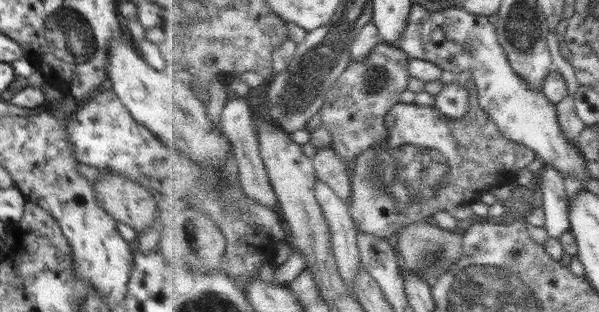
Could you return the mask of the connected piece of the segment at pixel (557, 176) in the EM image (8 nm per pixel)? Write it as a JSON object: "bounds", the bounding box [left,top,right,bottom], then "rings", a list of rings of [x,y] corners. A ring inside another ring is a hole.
{"bounds":[541,163,572,240],"rings":[[[553,163],[546,165],[541,186],[546,214],[546,228],[551,238],[559,240],[572,231],[571,198],[566,189],[566,176]]]}

